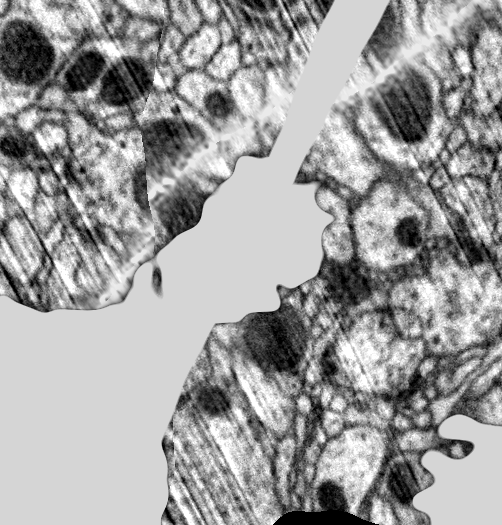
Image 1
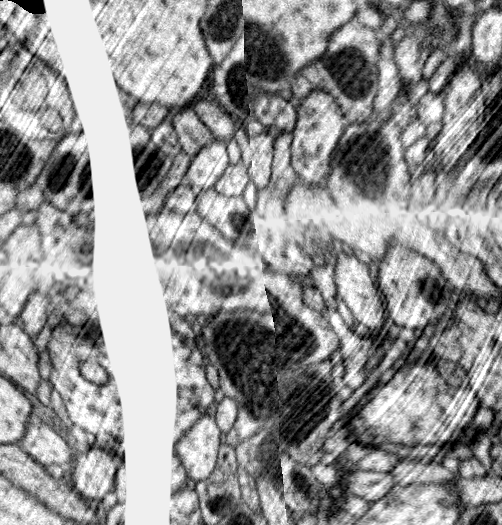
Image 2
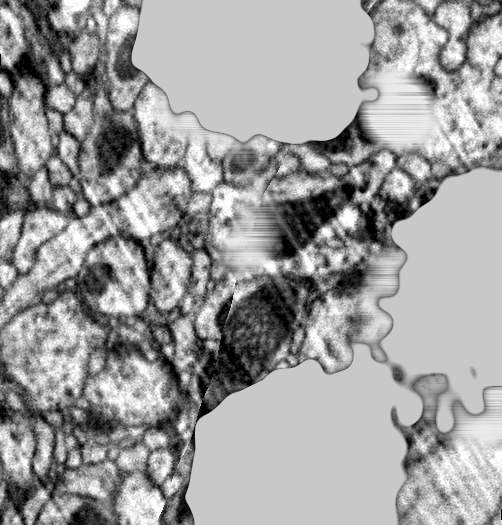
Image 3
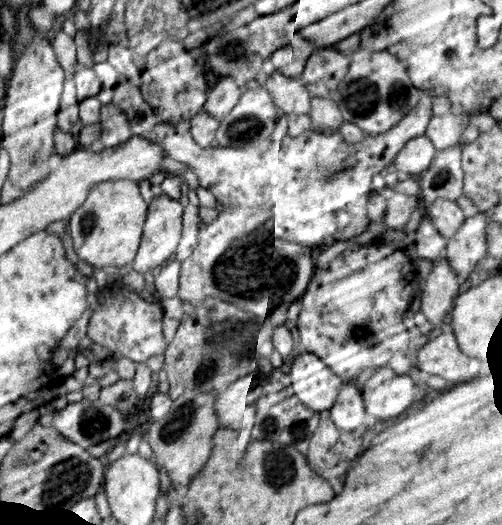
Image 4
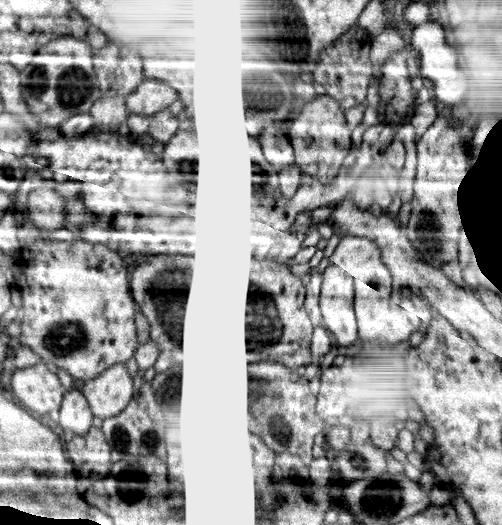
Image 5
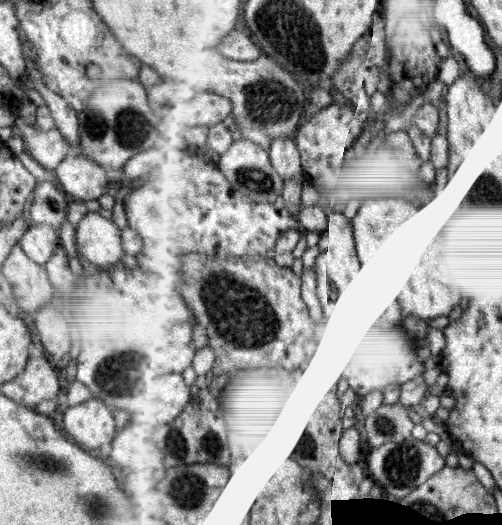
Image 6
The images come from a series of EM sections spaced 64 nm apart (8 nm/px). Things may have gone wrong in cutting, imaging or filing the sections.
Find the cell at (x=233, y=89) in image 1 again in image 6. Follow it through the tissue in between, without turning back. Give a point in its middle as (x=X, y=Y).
(x=284, y=154)

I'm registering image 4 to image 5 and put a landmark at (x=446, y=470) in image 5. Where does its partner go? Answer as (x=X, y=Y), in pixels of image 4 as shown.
(x=47, y=390)

